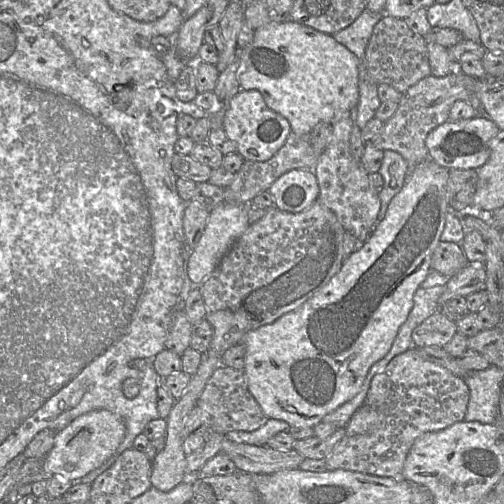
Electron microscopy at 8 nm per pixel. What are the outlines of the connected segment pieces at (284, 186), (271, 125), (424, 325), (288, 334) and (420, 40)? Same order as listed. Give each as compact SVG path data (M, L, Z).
M293 169L281 175L268 190L274 207L289 213L299 213L319 197L319 185L311 169Z
M255 89L240 90L230 100L223 118L223 130L237 148L237 153L245 160L266 161L273 157L284 145L291 133L289 121L281 114L270 109Z
M441 311L426 318L412 333L413 347L425 346L443 347L457 333L457 324Z
M429 158L411 166L384 218L376 223L363 246L344 260L339 272L302 305L243 337L240 343L246 349L243 370L248 388L268 418L283 420L295 427L314 427L325 415L351 400L371 366L389 352L413 307L416 290L433 270L431 257L440 242L450 209L449 172L450 169Z
M383 14L375 25L366 48L367 75L376 85L387 84L401 93L431 75L427 39L413 32L404 19Z

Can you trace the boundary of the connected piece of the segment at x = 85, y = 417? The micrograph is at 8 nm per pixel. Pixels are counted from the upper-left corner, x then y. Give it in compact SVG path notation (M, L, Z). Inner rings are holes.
M98 409L84 413L56 431L53 446L45 456L47 468L52 476L78 481L115 454L125 433L123 418L112 411Z

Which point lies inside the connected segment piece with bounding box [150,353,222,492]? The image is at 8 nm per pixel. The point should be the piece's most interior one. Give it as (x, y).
(169, 466)

